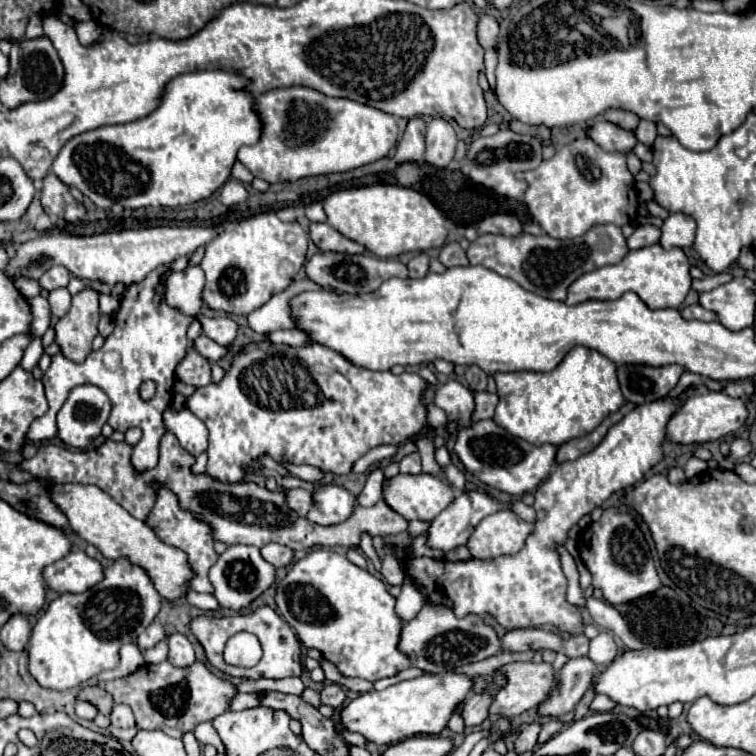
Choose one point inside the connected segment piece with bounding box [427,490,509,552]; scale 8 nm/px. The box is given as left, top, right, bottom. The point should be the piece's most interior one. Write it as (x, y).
(452, 527)

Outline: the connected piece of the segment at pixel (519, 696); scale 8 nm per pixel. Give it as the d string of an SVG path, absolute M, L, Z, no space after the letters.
M517 662L507 664L501 670L507 676L507 686L491 704L491 714L497 716L519 716L525 710L541 704L553 686L557 686L555 670L547 662Z

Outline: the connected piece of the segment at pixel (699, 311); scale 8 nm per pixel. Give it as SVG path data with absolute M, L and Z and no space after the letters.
M693 304L693 306L685 306L681 310L681 316L685 320L701 320L701 322L711 322L711 320L717 320L717 316L709 310L705 310L701 304Z

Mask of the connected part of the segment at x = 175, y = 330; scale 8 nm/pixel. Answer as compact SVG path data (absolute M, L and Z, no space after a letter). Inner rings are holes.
M167 266L157 268L151 272L141 284L131 284L127 294L121 300L119 310L115 312L115 330L113 334L105 340L101 350L91 352L85 362L77 364L63 354L55 354L49 366L49 372L43 374L43 386L45 386L45 396L49 402L49 410L37 418L29 432L27 438L31 442L43 442L43 440L53 440L57 436L57 424L55 424L55 414L63 406L67 394L79 386L79 384L93 384L101 388L109 398L111 398L111 416L109 424L113 430L129 430L129 428L141 428L143 438L139 440L137 446L133 448L133 468L137 474L143 474L145 470L151 470L159 462L159 442L163 434L167 434L165 424L163 424L163 412L169 408L171 394L173 394L173 384L175 384L175 366L181 362L185 356L185 348L189 346L187 340L187 326L193 320L191 316L181 314L175 308L169 308L165 302L161 302L161 308L155 306L153 294L155 286L159 284L161 272ZM143 380L155 380L157 382L157 394L153 400L143 402L139 398L139 384Z

